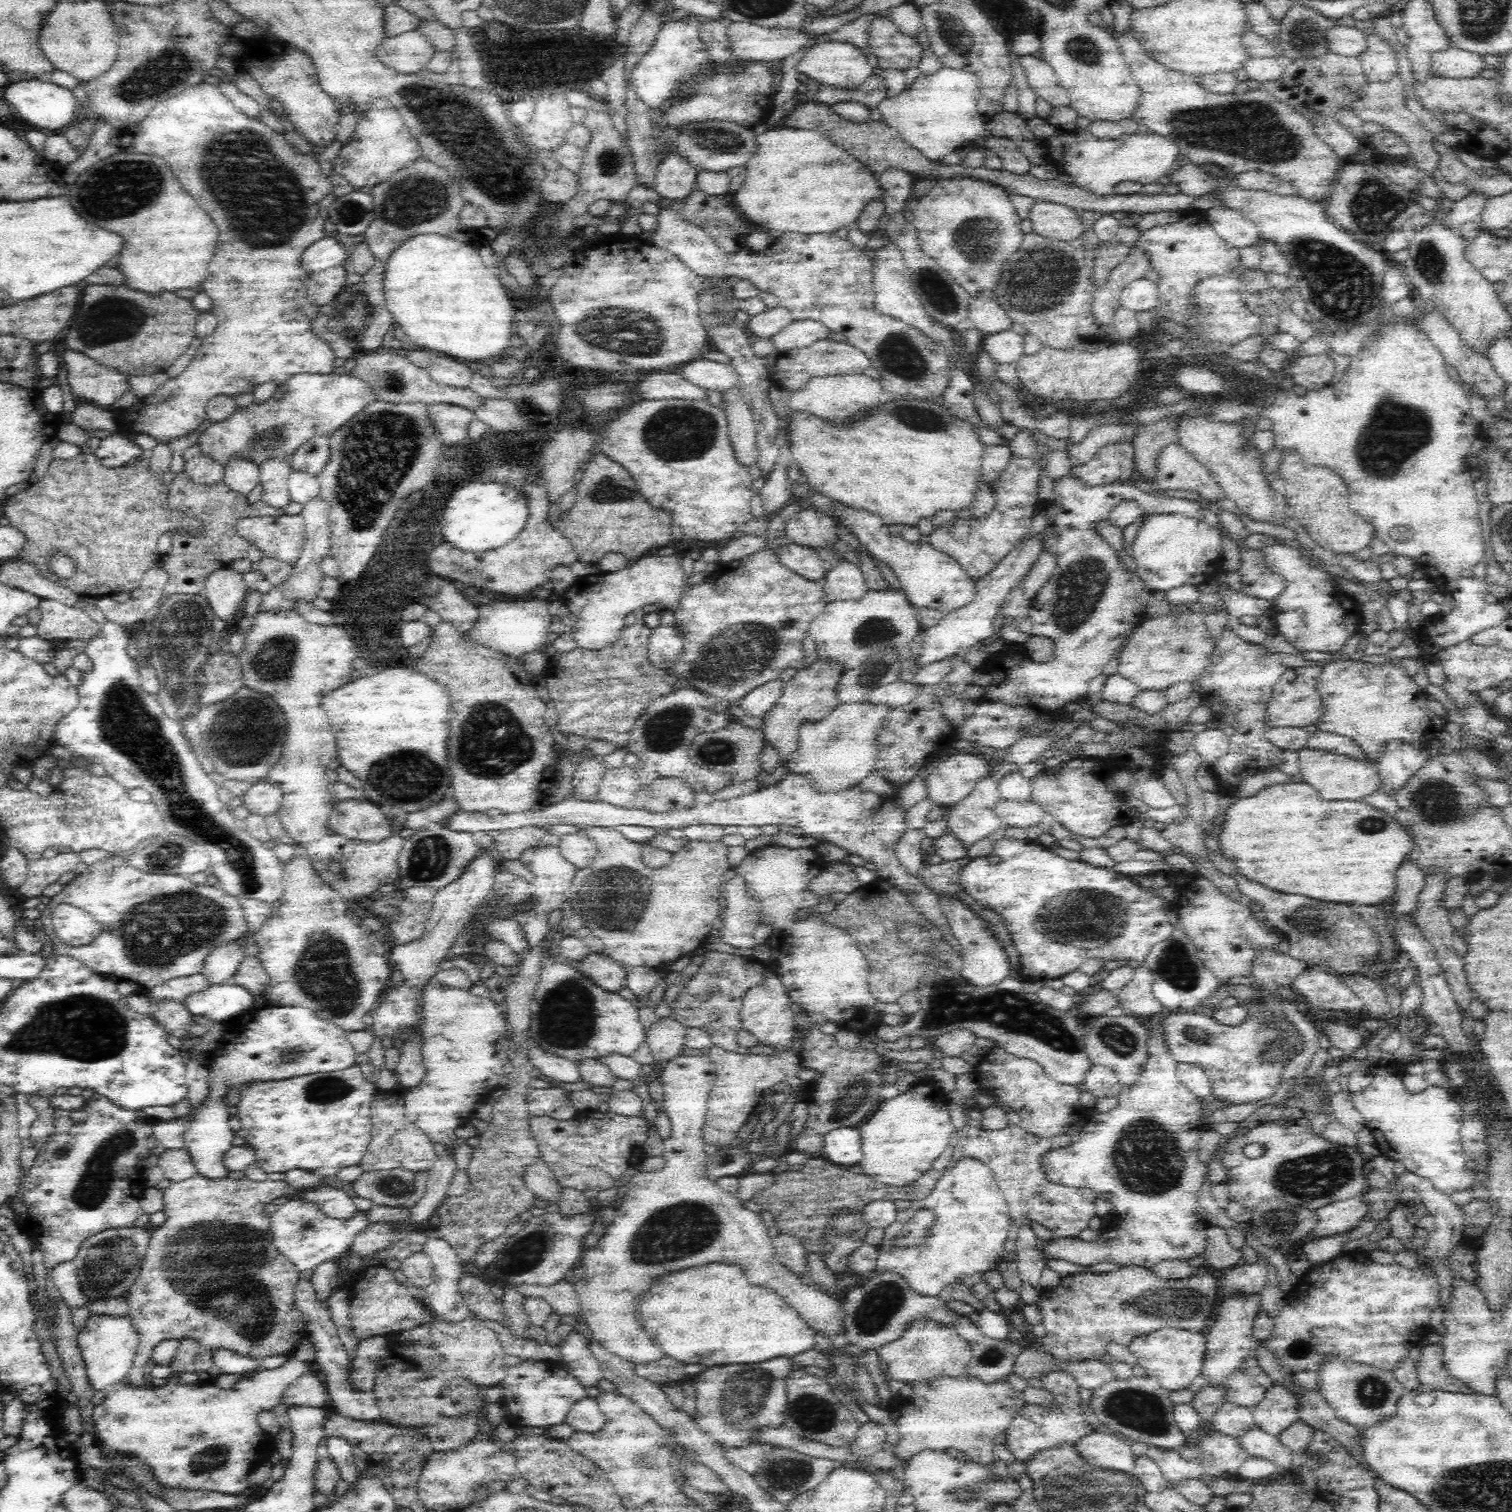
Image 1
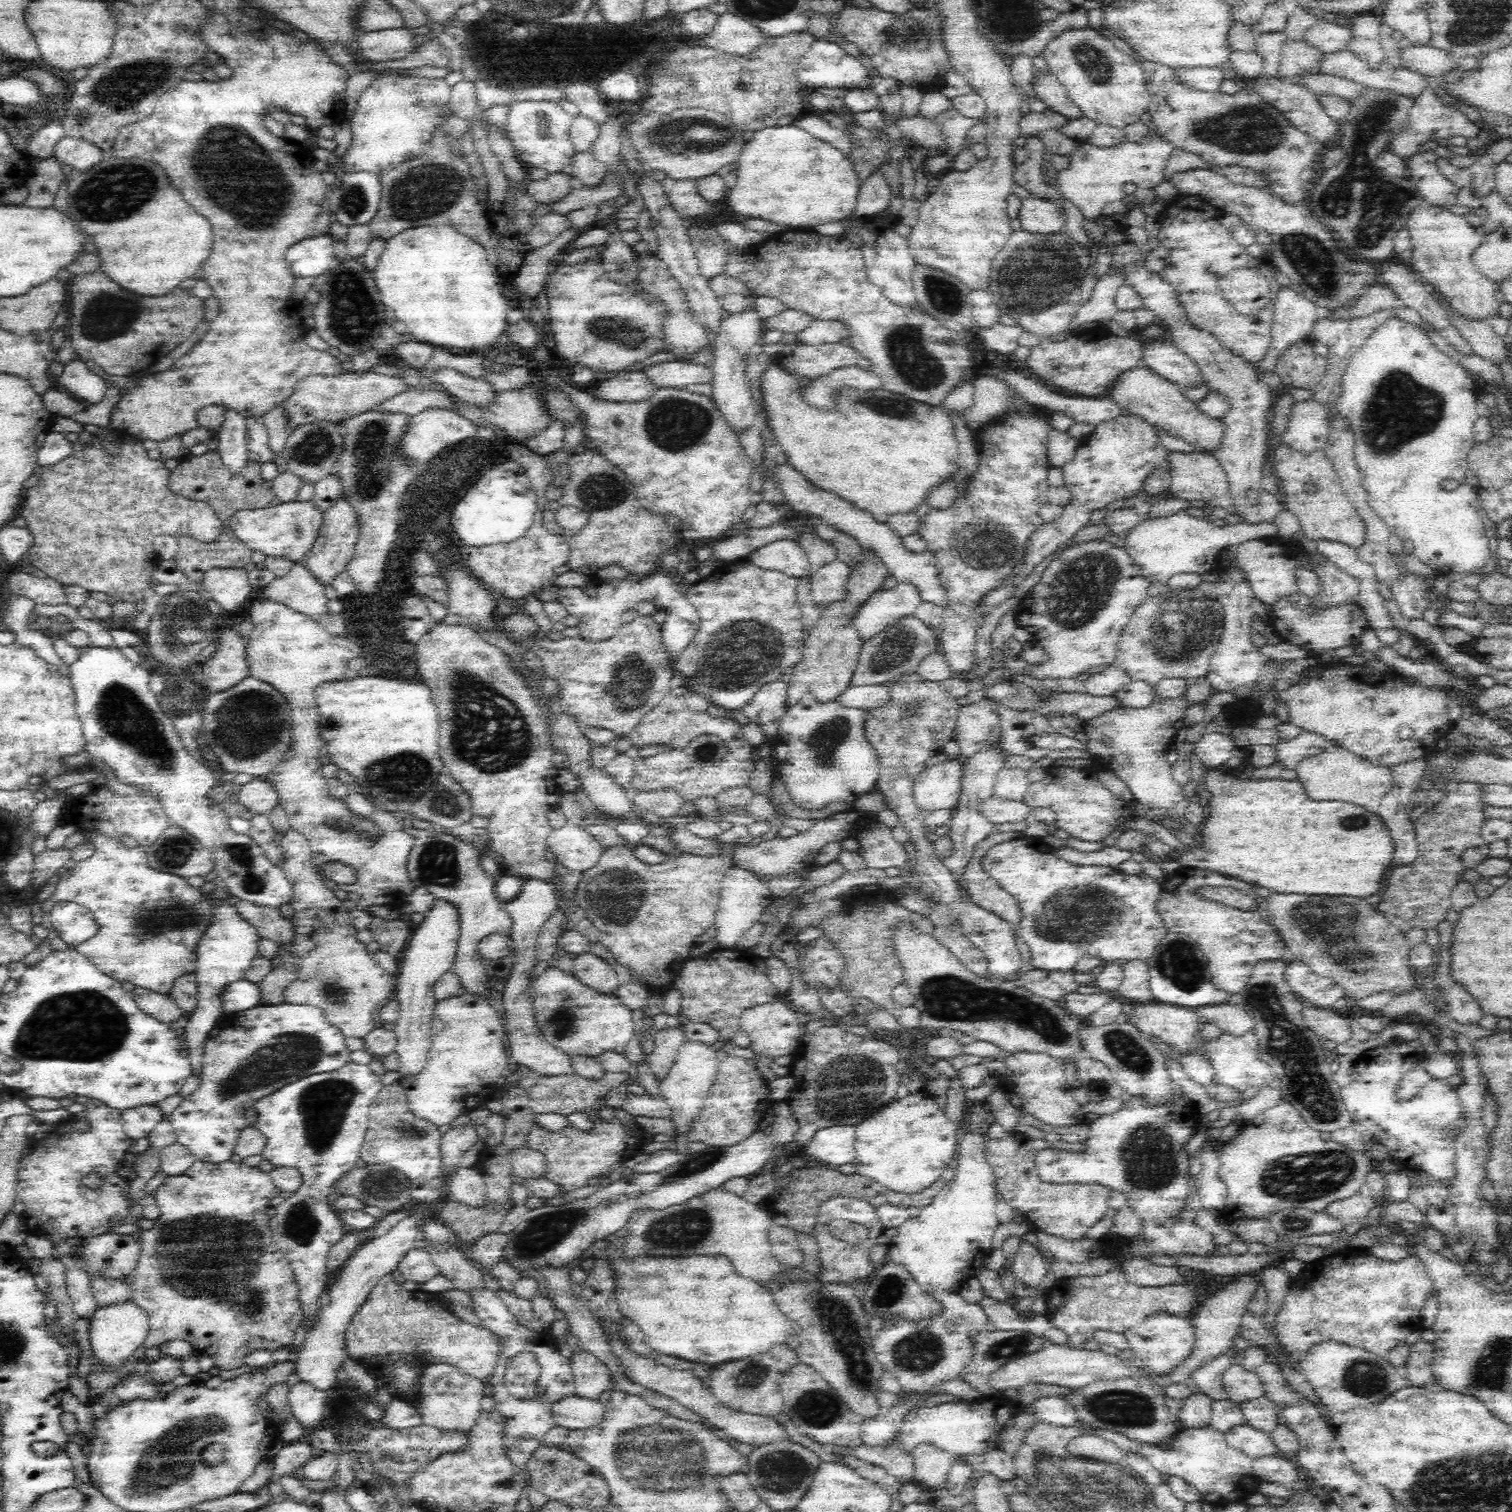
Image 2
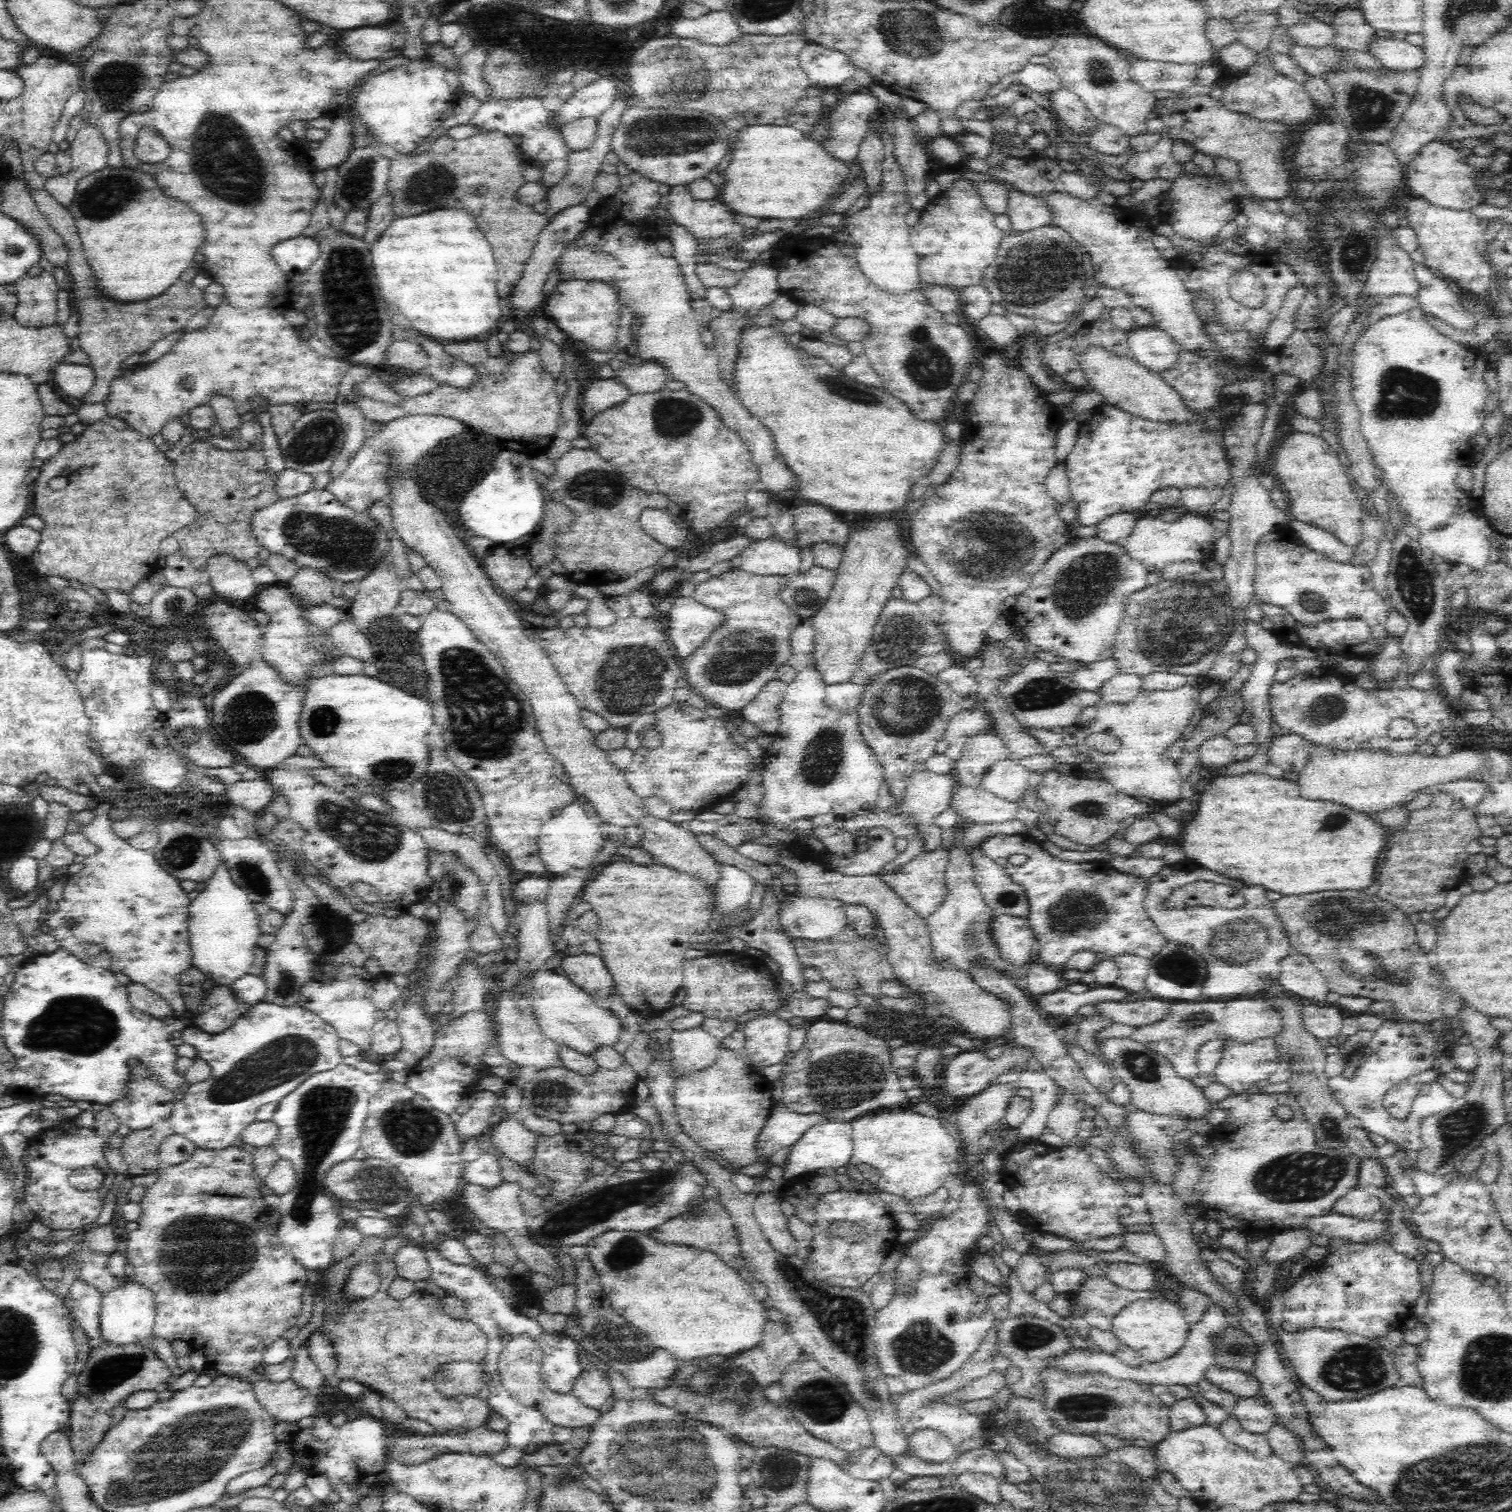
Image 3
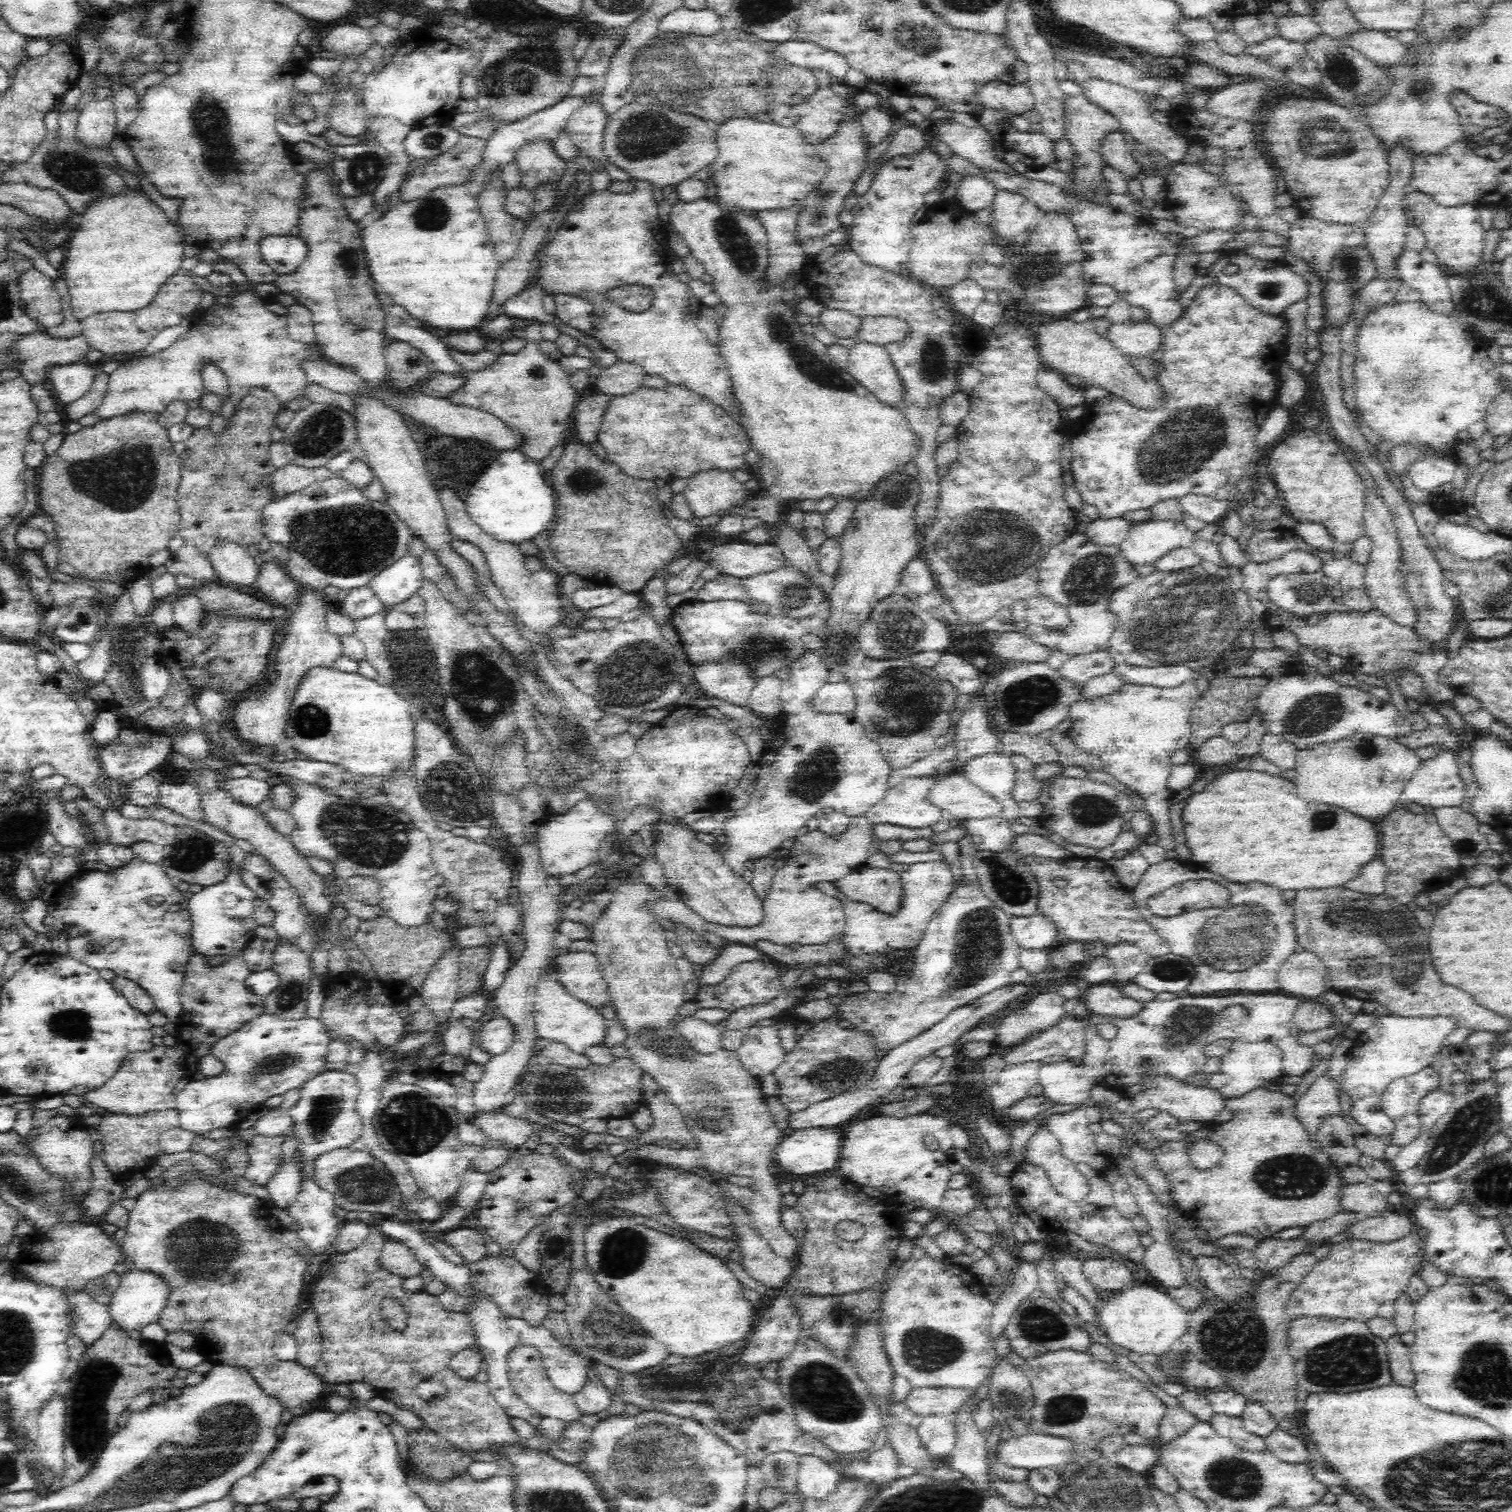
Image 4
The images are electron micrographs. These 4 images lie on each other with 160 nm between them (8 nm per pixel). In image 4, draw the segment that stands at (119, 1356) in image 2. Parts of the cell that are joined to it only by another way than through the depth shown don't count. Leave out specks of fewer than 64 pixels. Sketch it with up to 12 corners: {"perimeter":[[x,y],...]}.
{"perimeter":[[122,1268],[108,1302],[110,1324],[142,1331],[168,1300],[152,1271]]}

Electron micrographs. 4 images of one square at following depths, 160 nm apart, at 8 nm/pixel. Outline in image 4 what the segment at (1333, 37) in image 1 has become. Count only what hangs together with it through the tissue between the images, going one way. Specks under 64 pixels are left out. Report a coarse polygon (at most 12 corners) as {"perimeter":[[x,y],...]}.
{"perimeter":[[1311,16],[1277,18],[1279,36],[1307,43],[1323,34]]}

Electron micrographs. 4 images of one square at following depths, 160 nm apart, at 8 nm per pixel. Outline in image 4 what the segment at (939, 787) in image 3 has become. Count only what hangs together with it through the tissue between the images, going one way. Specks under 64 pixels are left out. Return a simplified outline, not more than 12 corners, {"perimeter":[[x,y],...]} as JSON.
{"perimeter":[[912,776],[888,789],[869,823],[930,828],[945,815],[932,804],[936,777]]}

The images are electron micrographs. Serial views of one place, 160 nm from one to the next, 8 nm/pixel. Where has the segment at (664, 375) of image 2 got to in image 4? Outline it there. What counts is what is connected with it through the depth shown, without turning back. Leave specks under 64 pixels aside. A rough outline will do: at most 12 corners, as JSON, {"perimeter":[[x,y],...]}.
{"perimeter":[[639,364],[600,369],[592,388],[625,396],[644,387]]}

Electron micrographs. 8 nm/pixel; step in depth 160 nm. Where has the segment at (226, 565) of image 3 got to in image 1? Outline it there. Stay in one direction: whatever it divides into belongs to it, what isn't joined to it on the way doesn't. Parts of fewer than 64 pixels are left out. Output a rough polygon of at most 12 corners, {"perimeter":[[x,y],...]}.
{"perimeter":[[226,568],[206,578],[203,596],[214,617],[232,621],[248,588]]}

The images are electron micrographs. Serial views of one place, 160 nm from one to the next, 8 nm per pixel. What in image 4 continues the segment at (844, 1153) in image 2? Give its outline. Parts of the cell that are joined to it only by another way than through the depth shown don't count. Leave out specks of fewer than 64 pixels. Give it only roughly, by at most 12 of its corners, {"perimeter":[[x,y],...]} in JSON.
{"perimeter":[[807,1128],[783,1136],[775,1164],[804,1179],[832,1171],[845,1133]]}

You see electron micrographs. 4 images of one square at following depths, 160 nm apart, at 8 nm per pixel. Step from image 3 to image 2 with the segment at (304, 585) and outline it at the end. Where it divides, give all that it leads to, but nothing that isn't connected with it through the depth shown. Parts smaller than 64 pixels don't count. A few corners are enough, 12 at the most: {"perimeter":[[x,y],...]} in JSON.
{"perimeter":[[338,498],[323,516],[307,567],[327,585],[346,571],[356,513]]}

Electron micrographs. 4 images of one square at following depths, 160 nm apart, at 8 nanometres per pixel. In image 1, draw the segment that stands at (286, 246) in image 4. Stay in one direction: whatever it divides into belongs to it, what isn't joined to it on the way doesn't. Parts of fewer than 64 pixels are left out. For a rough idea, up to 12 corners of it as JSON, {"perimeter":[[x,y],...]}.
{"perimeter":[[335,237],[314,242],[302,256],[308,272],[322,272],[352,260]]}

